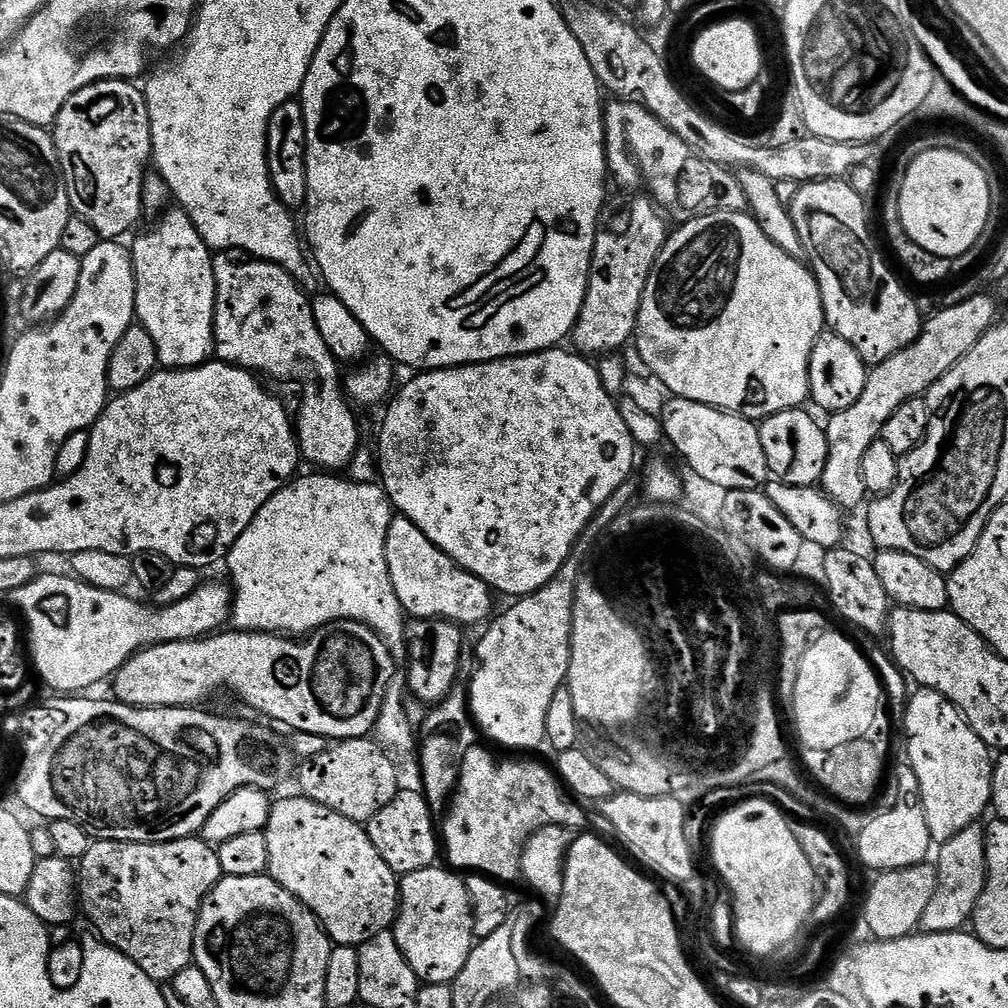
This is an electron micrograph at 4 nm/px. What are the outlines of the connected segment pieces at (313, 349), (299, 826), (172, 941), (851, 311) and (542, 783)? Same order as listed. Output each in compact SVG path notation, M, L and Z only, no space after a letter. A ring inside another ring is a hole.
M255 258L245 259L245 264L235 264L232 260L215 261L216 266L216 320L212 323L212 334L214 337L214 356L221 364L233 364L239 368L245 368L248 372L254 372L261 377L272 380L289 380L292 384L300 387L300 409L294 412L294 431L296 440L300 444L300 454L305 461L313 464L313 469L327 470L332 474L340 474L343 468L348 468L352 464L352 459L356 456L356 451L360 448L360 424L356 421L353 405L350 403L345 389L342 387L341 365L338 363L335 354L322 342L322 334L318 330L318 322L314 322L314 310L309 293L297 284L295 278L286 270L282 270L278 265L272 264L268 260L258 260Z
M302 794L295 795L285 800L277 799L270 810L268 826L263 831L266 846L270 850L267 875L290 890L294 898L302 901L320 919L320 925L333 945L359 946L389 931L395 925L400 906L397 873L386 866L382 854L374 850L374 842L370 842L367 831L361 825L355 824L350 818L342 818L342 814L334 814L334 810L308 800Z
M196 836L157 844L98 840L90 844L85 856L78 861L78 904L81 909L84 907L89 922L97 928L99 939L126 954L151 980L170 982L193 964L200 907L223 876L219 851Z
M847 179L815 180L797 187L790 213L820 287L825 325L846 338L865 364L875 366L916 340L922 315L876 249L864 204L865 197L859 196Z
M475 746L462 759L459 780L442 820L442 848L448 851L447 863L453 869L469 868L469 873L509 882L520 876L524 844L542 826L584 830L588 816L549 765L548 769L532 760L499 760L488 748Z

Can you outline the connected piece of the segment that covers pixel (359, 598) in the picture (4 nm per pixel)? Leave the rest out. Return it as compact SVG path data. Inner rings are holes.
M312 474L316 476L304 476L293 479L291 484L287 484L282 490L278 490L270 498L270 502L266 502L266 506L262 506L262 510L258 510L258 514L254 514L254 522L250 522L250 526L246 526L246 530L242 530L242 534L238 538L238 542L234 542L234 546L228 551L226 557L226 565L228 564L228 572L230 583L234 589L232 598L232 615L230 617L231 623L235 625L241 632L274 632L277 634L287 634L293 638L303 638L310 632L316 631L317 628L325 628L327 624L333 624L339 620L353 620L354 622L362 622L366 626L370 626L375 632L383 638L384 643L388 645L393 657L400 658L400 655L405 655L406 652L406 613L402 605L398 602L398 594L394 594L394 582L390 582L390 570L386 566L386 534L390 530L390 522L394 515L394 509L391 500L388 499L388 493L384 491L379 483L376 484L347 484L346 481L340 480L344 478L337 478L332 474Z

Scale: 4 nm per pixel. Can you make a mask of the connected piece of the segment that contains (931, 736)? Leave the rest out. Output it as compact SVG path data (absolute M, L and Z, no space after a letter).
M920 688L909 698L908 709L904 712L904 732L908 735L908 760L912 763L913 774L916 775L914 784L920 789L920 801L926 810L930 834L937 845L942 845L971 824L977 823L984 811L989 811L992 802L993 753L968 725L964 715L941 692L929 688Z

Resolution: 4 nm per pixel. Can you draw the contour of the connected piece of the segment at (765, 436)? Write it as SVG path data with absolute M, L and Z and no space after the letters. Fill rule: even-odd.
M803 407L791 408L759 421L762 450L766 450L768 471L775 479L790 486L811 488L819 485L826 470L828 457L828 433Z

